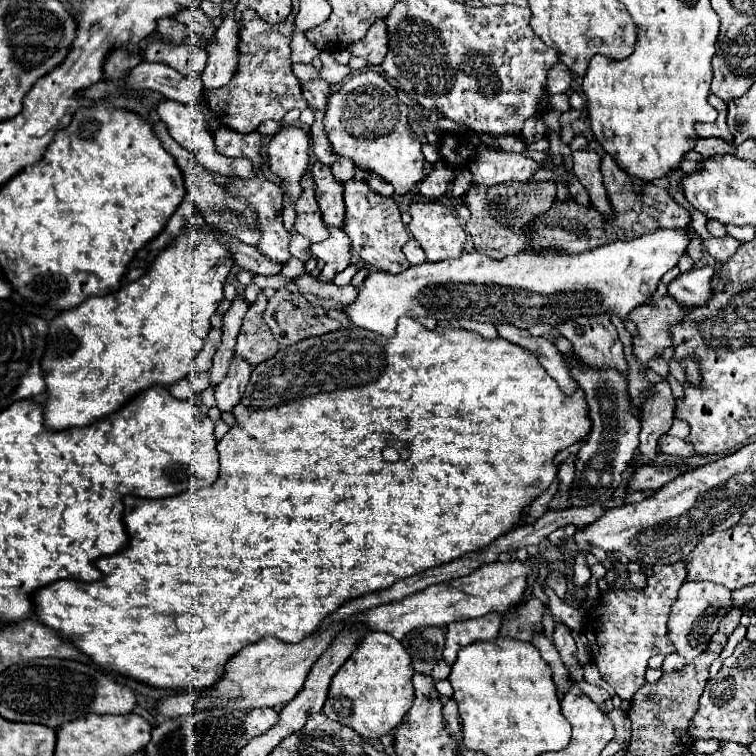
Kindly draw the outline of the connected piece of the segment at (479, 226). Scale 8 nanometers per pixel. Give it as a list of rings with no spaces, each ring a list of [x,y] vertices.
[[[537,179],[507,181],[495,187],[483,187],[483,185],[471,187],[461,199],[471,211],[471,219],[467,221],[467,231],[473,237],[475,249],[487,257],[493,257],[495,261],[519,253],[547,255],[549,251],[535,251],[535,247],[529,241],[527,227],[531,225],[533,217],[551,209],[555,193],[557,193],[555,181],[537,181]]]

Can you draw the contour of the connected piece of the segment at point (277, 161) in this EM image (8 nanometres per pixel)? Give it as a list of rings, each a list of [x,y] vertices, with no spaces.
[[[283,127],[269,141],[267,157],[271,171],[287,185],[283,193],[297,201],[303,193],[299,181],[309,169],[309,135],[299,127]]]

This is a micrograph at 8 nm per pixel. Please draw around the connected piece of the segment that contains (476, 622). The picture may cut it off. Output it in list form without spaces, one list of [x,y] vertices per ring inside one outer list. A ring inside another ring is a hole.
[[[491,613],[489,617],[477,617],[467,621],[457,621],[447,627],[447,641],[443,659],[453,665],[457,659],[457,651],[475,641],[493,641],[501,629],[501,615]]]

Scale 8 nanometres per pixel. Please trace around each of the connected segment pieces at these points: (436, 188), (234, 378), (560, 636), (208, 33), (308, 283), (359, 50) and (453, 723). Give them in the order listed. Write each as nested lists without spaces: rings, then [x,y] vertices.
[[[439,161],[433,171],[421,181],[419,185],[419,193],[427,199],[437,199],[443,197],[447,191],[447,185],[451,183],[451,179],[455,177],[455,171],[449,169],[447,165],[443,165],[443,161]]]
[[[233,357],[227,379],[215,389],[217,409],[221,413],[229,413],[229,411],[233,411],[235,405],[239,405],[239,401],[245,393],[249,375],[251,375],[251,365],[245,365],[245,361],[241,361],[241,357]]]
[[[557,625],[555,633],[553,633],[553,639],[555,639],[555,647],[561,655],[561,661],[569,671],[569,679],[571,681],[581,681],[583,679],[583,669],[577,661],[577,647],[575,647],[575,641],[571,637],[569,627],[567,625]]]
[[[187,9],[187,11],[181,11],[181,13],[177,15],[177,19],[183,21],[183,23],[189,27],[189,31],[191,31],[193,35],[203,37],[207,43],[213,41],[213,37],[215,37],[215,25],[205,17],[205,13],[203,13],[201,9]]]
[[[303,273],[295,279],[295,285],[299,287],[299,293],[315,307],[323,309],[341,309],[341,305],[349,305],[353,297],[357,295],[357,289],[353,285],[337,287],[335,283],[319,283],[309,273]]]
[[[377,21],[377,25],[371,25],[367,35],[353,45],[347,47],[351,55],[363,57],[367,63],[379,65],[387,53],[387,33],[385,33],[385,21]]]
[[[449,699],[449,701],[445,703],[445,707],[443,707],[443,717],[445,717],[447,725],[449,725],[449,731],[451,731],[453,735],[459,735],[459,731],[461,731],[461,717],[459,717],[459,711],[457,711],[457,703],[455,703],[453,699]]]

